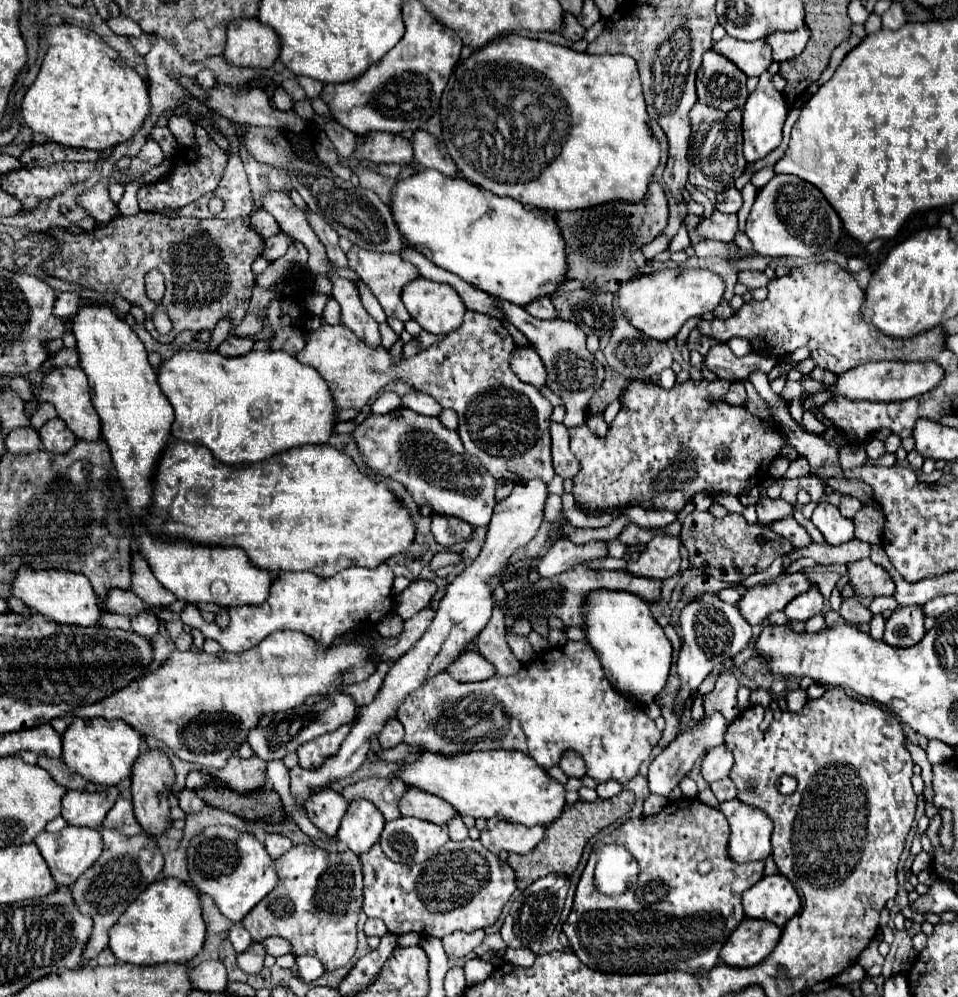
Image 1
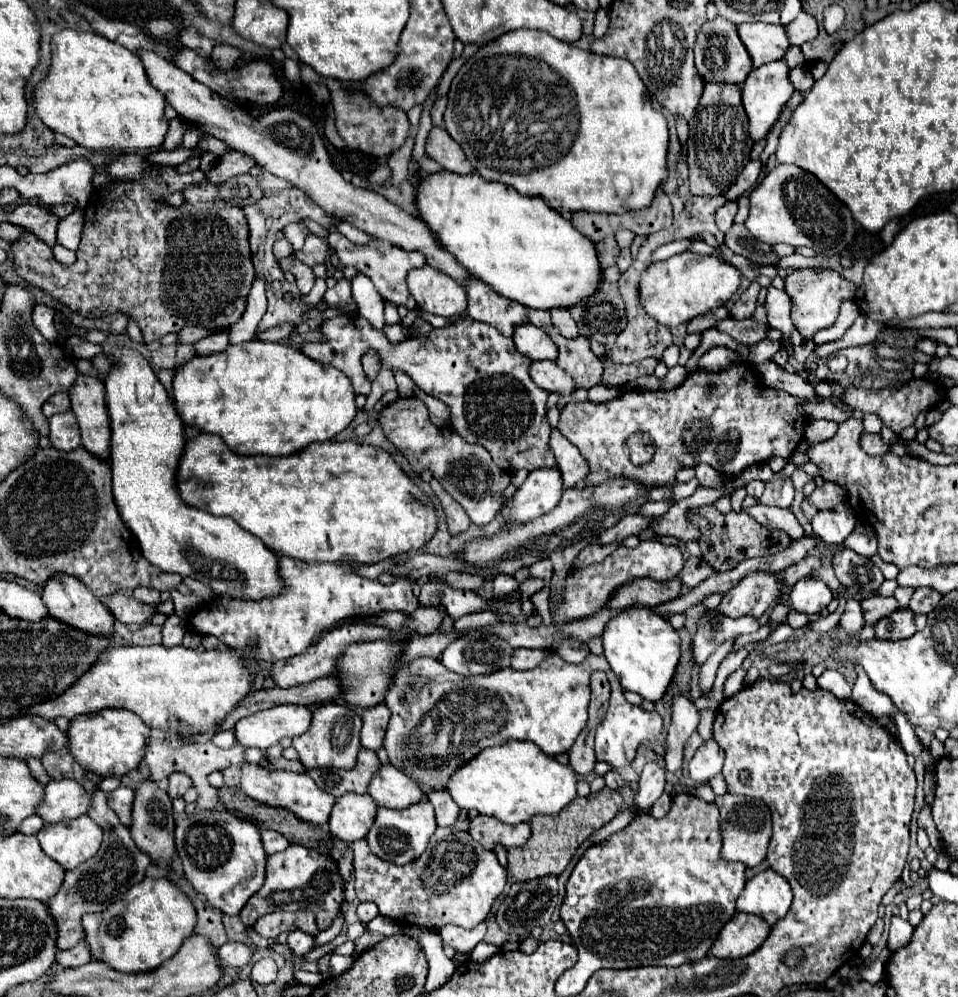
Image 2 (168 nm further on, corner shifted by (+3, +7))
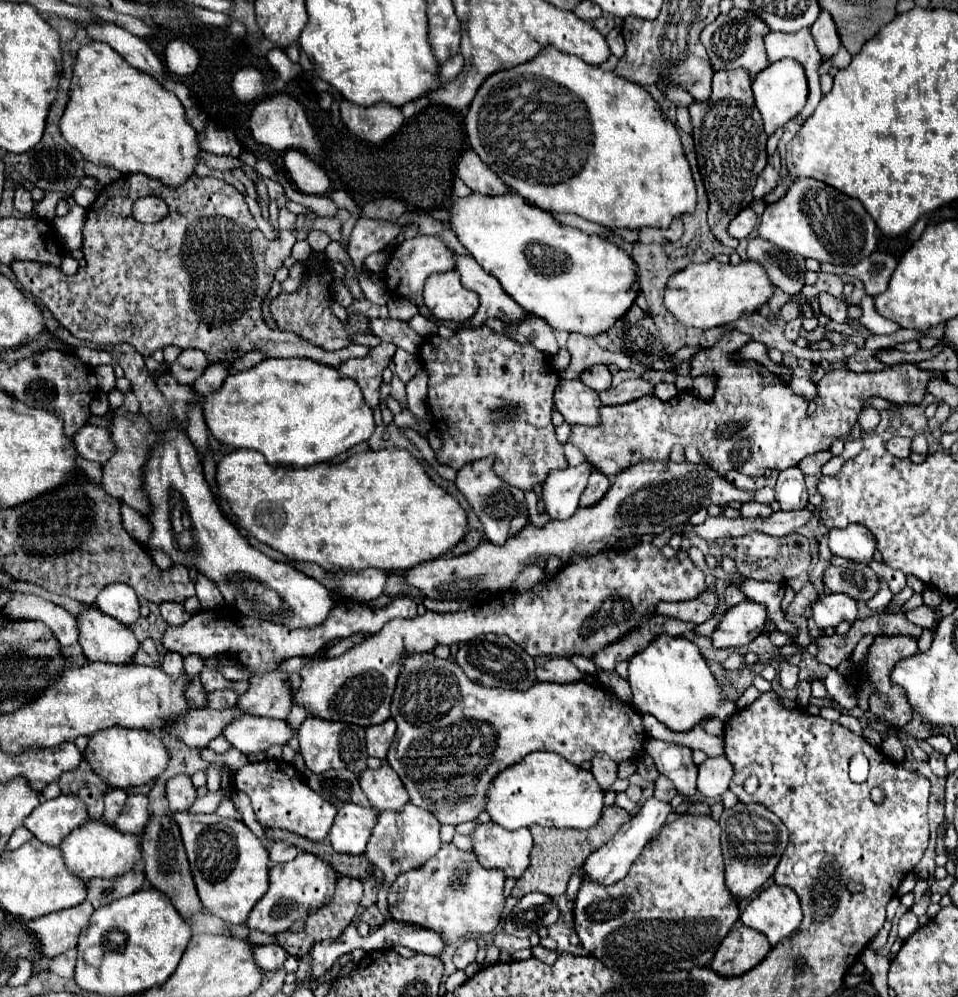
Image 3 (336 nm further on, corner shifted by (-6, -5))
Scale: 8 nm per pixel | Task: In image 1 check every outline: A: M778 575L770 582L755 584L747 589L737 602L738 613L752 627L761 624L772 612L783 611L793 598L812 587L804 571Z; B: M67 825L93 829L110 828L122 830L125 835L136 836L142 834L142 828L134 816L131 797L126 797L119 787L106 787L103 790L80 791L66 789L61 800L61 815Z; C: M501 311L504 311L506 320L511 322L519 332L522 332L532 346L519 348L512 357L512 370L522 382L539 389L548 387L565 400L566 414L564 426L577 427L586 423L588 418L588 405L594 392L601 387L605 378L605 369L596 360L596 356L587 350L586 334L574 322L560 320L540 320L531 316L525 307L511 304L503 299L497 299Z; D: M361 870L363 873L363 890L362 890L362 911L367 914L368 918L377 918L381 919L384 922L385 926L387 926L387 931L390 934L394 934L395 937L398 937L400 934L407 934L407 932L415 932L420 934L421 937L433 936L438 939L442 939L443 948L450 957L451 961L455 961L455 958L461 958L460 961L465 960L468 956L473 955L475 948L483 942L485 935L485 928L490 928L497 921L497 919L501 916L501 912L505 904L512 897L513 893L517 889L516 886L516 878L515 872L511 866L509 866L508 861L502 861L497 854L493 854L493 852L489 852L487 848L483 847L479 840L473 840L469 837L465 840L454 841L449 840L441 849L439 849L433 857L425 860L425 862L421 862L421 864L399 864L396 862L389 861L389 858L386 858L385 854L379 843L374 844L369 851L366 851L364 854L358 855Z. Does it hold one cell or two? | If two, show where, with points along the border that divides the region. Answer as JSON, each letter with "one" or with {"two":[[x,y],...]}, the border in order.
{"A":"one","B":{"two":[[121,792],[104,816],[100,824],[101,827]]},"C":{"two":[[532,346],[544,366],[547,386]]},"D":{"two":[[483,929],[451,931],[441,938]]}}

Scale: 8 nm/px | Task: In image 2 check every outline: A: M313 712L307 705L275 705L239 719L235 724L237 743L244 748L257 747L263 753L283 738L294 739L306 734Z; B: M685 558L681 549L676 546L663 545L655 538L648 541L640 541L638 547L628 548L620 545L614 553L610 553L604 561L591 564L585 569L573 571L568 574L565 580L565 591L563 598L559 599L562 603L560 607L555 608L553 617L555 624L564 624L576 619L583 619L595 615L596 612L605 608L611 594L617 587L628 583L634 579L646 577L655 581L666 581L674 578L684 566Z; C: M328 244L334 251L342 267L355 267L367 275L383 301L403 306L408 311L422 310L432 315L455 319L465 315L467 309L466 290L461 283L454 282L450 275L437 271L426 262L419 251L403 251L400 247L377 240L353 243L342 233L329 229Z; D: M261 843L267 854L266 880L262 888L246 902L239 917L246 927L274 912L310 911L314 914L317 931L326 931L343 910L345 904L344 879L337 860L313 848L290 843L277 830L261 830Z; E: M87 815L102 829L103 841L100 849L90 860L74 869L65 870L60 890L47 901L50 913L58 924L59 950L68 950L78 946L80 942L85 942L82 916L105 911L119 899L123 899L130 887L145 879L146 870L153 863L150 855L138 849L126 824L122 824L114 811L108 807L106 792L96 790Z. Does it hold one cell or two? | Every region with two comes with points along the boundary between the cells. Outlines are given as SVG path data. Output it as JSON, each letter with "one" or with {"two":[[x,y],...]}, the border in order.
{"A":"one","B":"one","C":{"two":[[426,264],[412,268],[405,278],[409,294],[417,308]]},"D":{"two":[[291,844],[283,850],[273,852],[267,856]]},"E":"one"}

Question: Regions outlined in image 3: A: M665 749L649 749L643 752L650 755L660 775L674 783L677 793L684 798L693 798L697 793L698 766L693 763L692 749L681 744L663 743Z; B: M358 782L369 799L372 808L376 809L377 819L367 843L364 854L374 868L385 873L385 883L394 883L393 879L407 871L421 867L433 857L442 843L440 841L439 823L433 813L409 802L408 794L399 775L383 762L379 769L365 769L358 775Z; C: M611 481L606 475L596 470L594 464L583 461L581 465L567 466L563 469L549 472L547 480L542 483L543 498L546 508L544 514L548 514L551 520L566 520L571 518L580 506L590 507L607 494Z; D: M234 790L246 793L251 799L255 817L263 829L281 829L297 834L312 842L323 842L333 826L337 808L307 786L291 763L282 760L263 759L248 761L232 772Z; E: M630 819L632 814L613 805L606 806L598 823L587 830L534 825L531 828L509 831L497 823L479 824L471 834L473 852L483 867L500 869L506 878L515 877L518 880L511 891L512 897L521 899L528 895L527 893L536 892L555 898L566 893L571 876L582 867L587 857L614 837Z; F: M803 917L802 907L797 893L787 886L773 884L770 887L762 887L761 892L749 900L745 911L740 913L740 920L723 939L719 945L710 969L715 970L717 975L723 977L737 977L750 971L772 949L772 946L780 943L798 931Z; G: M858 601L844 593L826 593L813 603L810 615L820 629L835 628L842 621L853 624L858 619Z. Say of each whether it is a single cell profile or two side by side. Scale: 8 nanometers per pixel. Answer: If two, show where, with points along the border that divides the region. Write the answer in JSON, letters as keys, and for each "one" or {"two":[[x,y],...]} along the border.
{"A":"one","B":{"two":[[409,802],[399,810],[385,809],[377,812]]},"C":{"two":[[595,470],[589,475],[586,487],[580,495],[580,505]]},"D":"one","E":{"two":[[529,828],[528,830],[532,838],[529,863],[518,880]]},"F":{"two":[[739,923],[741,922],[758,930],[771,946]]},"G":"one"}

